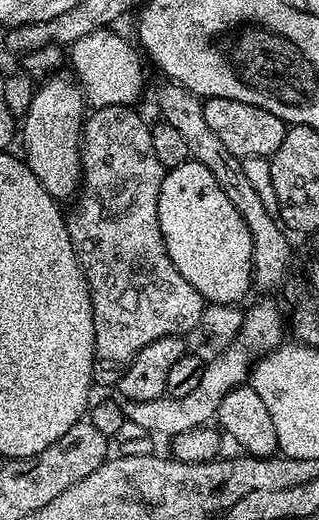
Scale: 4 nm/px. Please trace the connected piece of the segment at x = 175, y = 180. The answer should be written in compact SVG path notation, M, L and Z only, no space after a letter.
M191 158L182 166L167 169L162 182L162 190L158 194L158 226L164 235L164 245L170 254L170 262L178 266L178 274L202 294L208 304L239 305L240 299L247 294L252 283L252 239L250 230L246 230L246 222L242 222L242 214L234 210L234 202L226 198L226 194L218 186L214 174L206 170Z

